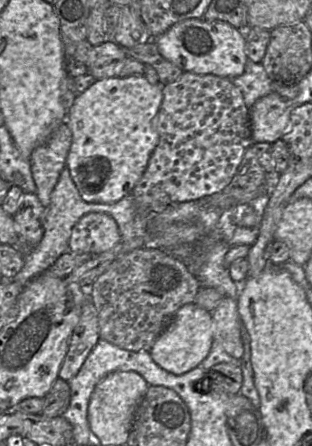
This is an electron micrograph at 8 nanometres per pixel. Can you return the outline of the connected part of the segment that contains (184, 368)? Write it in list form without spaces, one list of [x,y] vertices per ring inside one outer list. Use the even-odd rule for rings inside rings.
[[[193,302],[177,310],[153,343],[149,353],[153,361],[162,369],[174,375],[182,375],[202,363],[210,352],[213,340],[212,313]]]

